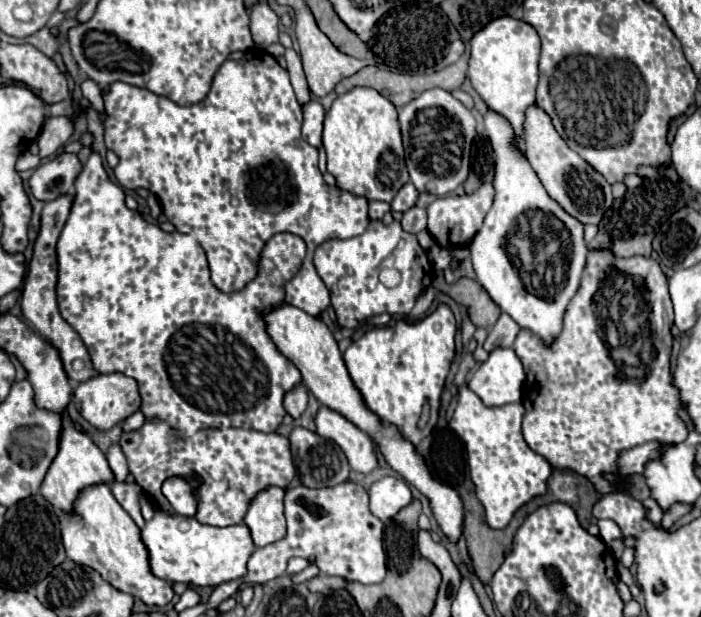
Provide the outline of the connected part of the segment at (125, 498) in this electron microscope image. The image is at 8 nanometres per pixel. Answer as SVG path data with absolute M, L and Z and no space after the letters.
M112 483L112 493L118 499L118 503L128 511L128 515L142 525L144 519L140 515L140 505L138 505L138 497L142 493L142 487L138 483Z

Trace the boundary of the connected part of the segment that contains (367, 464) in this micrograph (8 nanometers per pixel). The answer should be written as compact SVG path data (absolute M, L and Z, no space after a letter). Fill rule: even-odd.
M320 405L314 423L316 433L320 437L332 439L340 445L354 471L370 473L378 467L376 455L372 451L372 439L364 431L360 431L354 423L350 423L344 415L326 405Z

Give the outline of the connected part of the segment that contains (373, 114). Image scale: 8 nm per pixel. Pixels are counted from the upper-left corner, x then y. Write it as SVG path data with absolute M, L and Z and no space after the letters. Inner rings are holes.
M356 87L336 97L326 113L322 143L328 157L328 171L336 177L336 185L352 195L392 203L396 191L410 181L396 107L370 87Z

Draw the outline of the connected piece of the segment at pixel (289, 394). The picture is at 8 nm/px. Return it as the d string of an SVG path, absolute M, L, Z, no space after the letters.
M298 383L296 387L292 387L292 391L286 391L284 395L284 409L296 419L304 413L308 403L308 391L304 387L304 383Z

